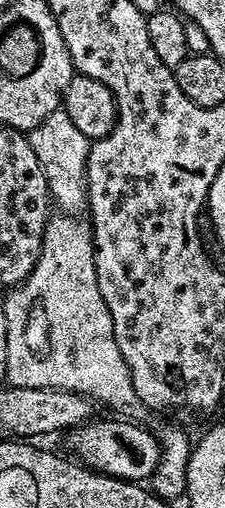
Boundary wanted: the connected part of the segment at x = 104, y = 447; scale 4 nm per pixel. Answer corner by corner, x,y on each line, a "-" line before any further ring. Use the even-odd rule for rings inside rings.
94,418
77,428
69,429
64,433
63,439
66,446
74,452
72,455
85,467
105,476
114,476
117,480
145,482
159,466
161,443
148,427
145,429
143,425
132,424
129,420

